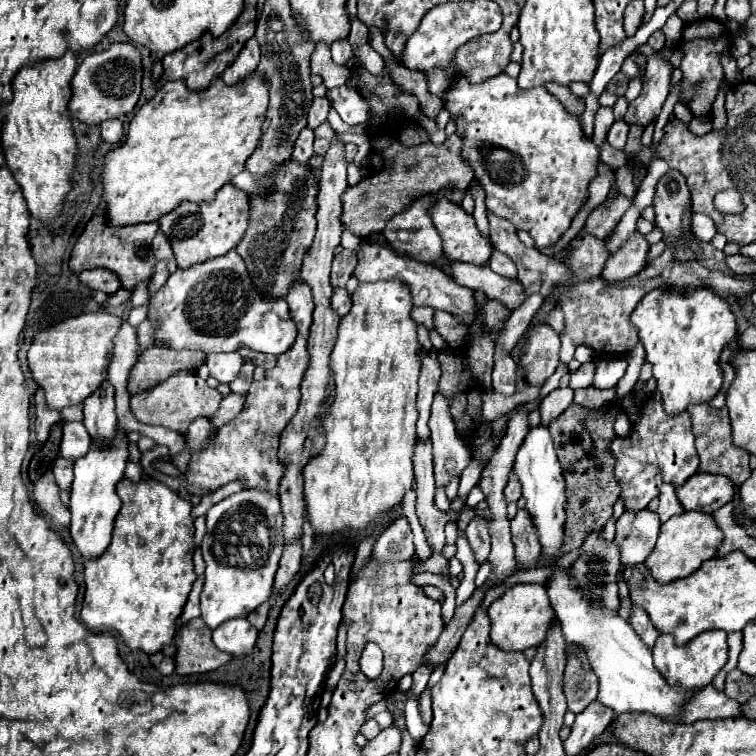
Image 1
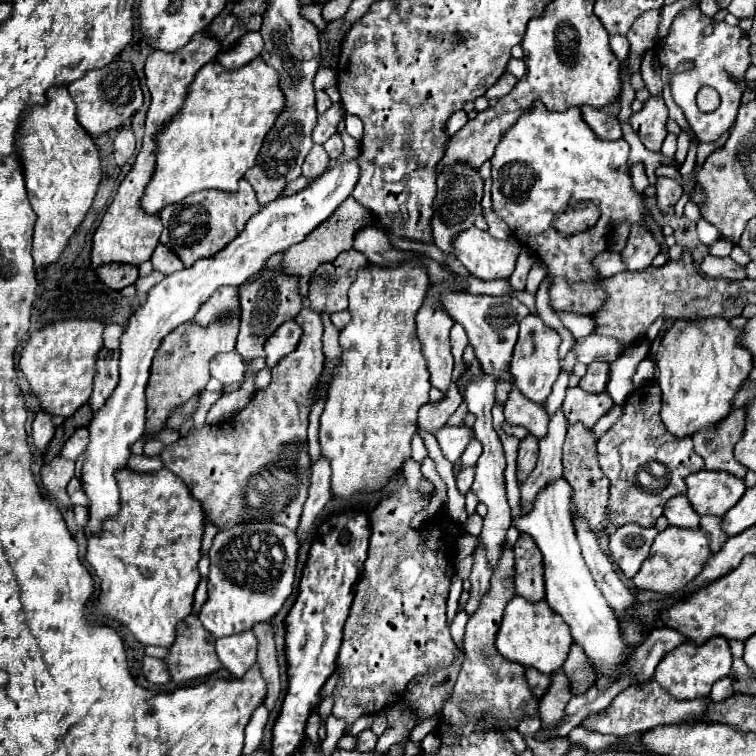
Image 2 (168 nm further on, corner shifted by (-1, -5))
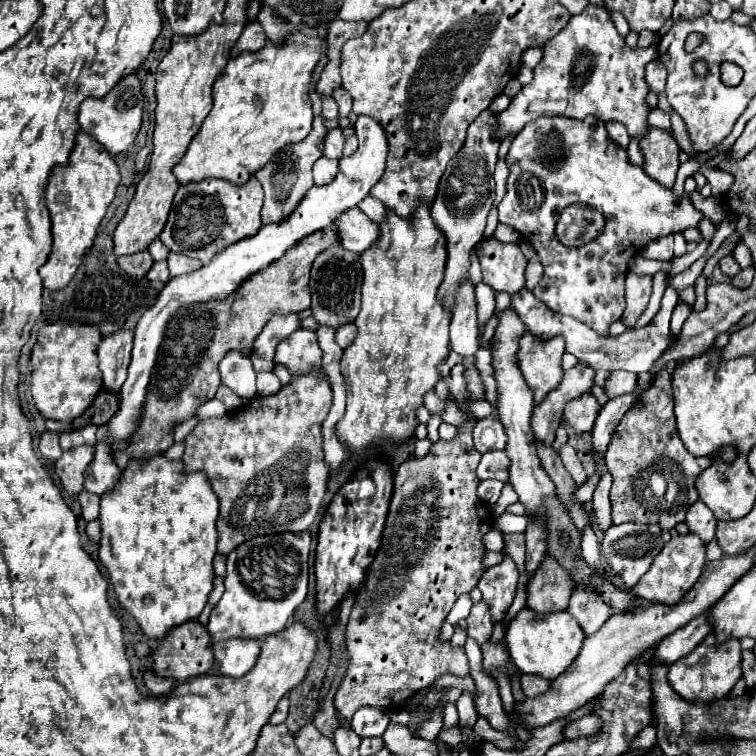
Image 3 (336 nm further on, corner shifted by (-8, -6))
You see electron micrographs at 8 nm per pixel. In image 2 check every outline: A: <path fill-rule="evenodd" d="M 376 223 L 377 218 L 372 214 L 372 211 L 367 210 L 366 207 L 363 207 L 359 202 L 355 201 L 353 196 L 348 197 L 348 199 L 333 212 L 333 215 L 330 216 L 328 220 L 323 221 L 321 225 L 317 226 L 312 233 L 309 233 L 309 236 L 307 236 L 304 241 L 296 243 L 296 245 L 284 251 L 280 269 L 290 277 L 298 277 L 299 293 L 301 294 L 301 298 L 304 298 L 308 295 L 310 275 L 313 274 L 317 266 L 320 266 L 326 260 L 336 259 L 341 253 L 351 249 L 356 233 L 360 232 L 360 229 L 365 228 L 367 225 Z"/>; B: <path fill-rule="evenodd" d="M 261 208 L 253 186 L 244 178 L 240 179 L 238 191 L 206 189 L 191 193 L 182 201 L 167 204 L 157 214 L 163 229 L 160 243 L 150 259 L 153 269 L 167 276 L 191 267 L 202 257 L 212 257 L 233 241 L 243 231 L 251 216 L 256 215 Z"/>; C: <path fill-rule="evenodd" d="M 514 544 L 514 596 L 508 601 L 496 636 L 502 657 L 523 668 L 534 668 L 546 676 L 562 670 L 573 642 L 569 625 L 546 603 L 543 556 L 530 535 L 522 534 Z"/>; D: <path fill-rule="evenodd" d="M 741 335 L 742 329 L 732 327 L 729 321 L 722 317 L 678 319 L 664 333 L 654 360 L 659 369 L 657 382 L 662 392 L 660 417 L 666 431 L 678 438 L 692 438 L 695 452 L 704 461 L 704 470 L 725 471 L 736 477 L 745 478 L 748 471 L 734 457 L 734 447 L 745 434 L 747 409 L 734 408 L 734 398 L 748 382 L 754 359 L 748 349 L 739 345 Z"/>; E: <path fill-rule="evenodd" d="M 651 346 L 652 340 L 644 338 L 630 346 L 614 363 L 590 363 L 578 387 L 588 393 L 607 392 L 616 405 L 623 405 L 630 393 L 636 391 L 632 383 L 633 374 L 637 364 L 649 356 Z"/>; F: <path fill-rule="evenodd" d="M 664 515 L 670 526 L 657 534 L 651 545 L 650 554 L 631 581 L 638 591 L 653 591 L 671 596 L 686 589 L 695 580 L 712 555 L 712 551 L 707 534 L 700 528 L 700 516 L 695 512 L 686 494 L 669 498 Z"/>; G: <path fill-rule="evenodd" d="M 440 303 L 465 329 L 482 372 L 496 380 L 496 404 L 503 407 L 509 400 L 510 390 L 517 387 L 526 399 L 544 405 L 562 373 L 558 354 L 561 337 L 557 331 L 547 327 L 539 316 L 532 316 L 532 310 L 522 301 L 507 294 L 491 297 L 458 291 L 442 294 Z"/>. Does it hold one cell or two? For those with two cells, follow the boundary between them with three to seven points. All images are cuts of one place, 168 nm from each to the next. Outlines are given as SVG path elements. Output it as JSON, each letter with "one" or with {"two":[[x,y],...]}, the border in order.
{"A":"one","B":{"two":[[160,242],[176,254],[184,267]]},"C":{"two":[[514,595],[520,595],[530,601],[544,600]]},"D":{"two":[[734,408],[723,420],[709,428],[698,430],[692,437]]},"E":{"two":[[610,364],[609,375],[605,385],[606,391]]},"F":{"two":[[670,526],[685,528],[699,528]]},"G":{"two":[[531,316],[527,315],[519,323],[517,340],[509,361],[509,371],[514,386]]}}

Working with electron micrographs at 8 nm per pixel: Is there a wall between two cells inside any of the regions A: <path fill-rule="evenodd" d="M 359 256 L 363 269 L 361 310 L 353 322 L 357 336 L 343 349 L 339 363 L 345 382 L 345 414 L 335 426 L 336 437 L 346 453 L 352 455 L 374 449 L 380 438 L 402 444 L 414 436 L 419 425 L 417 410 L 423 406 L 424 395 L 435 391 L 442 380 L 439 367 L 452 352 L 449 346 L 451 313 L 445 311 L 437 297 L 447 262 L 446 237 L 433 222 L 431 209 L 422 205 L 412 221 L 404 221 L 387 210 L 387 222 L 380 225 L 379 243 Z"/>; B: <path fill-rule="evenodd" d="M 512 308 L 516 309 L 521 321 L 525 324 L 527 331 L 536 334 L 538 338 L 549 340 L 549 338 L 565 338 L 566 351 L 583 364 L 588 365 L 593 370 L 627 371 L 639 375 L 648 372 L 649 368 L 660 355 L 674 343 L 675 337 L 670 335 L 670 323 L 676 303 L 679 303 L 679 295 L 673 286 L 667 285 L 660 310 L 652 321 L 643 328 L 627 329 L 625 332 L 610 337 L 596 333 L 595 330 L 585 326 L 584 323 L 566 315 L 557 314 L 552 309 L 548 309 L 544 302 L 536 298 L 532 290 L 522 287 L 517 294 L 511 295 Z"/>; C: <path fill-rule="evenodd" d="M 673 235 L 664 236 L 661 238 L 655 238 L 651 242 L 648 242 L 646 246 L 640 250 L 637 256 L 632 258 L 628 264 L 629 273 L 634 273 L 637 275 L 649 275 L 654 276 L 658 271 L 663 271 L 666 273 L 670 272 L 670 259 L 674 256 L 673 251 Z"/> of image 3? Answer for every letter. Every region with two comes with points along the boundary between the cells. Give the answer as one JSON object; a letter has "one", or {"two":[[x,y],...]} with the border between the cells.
{"A":"one","B":"one","C":{"two":[[638,254],[652,260],[668,261]]}}

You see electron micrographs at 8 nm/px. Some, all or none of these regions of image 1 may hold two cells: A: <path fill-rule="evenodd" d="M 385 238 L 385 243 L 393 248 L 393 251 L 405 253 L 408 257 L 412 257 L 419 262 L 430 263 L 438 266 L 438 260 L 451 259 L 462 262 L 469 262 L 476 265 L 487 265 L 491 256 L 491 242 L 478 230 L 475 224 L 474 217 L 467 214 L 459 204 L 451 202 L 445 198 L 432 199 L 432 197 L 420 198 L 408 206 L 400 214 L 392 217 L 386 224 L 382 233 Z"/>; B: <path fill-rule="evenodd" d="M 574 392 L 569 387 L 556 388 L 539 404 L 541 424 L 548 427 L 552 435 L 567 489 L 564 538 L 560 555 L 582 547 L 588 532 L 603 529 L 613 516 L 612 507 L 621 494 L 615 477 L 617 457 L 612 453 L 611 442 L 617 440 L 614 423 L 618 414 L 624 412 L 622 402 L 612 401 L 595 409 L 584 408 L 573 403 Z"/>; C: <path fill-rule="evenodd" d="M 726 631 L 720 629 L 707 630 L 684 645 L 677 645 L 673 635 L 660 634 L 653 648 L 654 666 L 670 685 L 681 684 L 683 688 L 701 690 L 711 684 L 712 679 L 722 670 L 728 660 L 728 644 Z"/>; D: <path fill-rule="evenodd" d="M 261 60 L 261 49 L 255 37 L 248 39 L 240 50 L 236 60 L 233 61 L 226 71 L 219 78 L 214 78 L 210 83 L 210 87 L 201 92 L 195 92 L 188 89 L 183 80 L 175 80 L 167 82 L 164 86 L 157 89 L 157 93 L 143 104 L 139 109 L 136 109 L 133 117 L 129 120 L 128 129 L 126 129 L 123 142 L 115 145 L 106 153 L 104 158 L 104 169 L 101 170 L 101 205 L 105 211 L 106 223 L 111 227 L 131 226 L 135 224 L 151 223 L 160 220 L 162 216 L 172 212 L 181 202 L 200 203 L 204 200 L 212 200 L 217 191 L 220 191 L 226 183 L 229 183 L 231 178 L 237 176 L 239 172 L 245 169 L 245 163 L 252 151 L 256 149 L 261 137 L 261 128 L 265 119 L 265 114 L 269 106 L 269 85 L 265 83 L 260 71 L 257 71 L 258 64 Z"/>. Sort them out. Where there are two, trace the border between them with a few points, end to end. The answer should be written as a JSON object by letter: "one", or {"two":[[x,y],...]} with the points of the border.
{"A":{"two":[[435,199],[428,208],[427,214],[441,239],[442,251],[446,258]]},"B":{"two":[[572,402],[559,414],[546,426]]},"C":"one","D":{"two":[[256,71],[253,71],[242,81],[234,85],[228,85],[221,77]]}}

